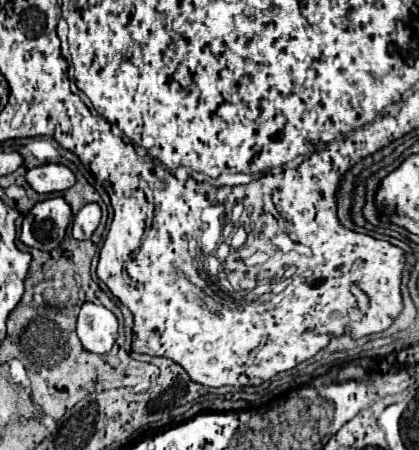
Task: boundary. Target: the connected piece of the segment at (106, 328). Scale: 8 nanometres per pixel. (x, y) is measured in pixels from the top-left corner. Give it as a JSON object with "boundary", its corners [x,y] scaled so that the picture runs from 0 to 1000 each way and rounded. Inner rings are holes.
{"boundary":[[[200,673],[186,700],[186,749],[215,784],[258,784],[277,758],[282,709],[248,678]]]}

